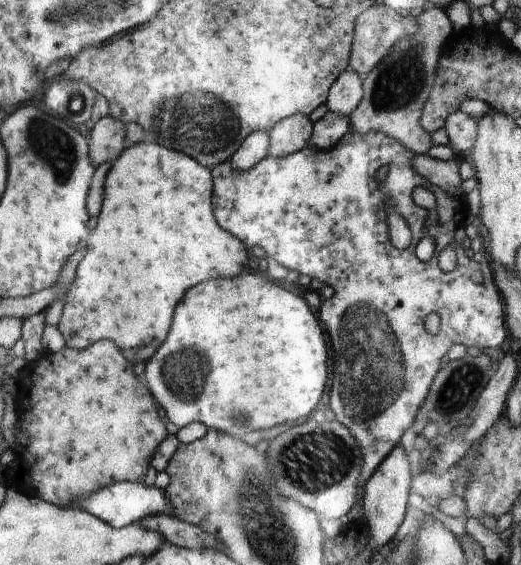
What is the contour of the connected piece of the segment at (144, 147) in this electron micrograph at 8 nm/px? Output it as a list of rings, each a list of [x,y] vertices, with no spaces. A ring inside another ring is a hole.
[[[138,143],[138,145],[132,144],[128,149],[126,147],[122,150],[120,157],[113,162],[114,167],[108,170],[106,175],[106,181],[104,181],[104,203],[102,203],[102,213],[98,217],[98,225],[96,229],[90,233],[90,239],[86,241],[86,255],[84,259],[80,261],[78,265],[78,275],[75,280],[69,285],[67,292],[65,293],[63,312],[58,322],[57,328],[62,337],[65,339],[65,345],[71,348],[86,349],[93,345],[93,343],[100,342],[100,339],[110,339],[114,343],[118,343],[118,347],[122,347],[122,351],[130,353],[130,359],[134,359],[134,363],[138,361],[148,361],[154,351],[164,343],[166,335],[168,335],[168,329],[170,329],[170,323],[172,323],[172,313],[174,313],[174,307],[180,303],[182,295],[206,281],[206,279],[214,279],[214,277],[236,277],[242,273],[246,261],[248,261],[248,253],[246,253],[245,243],[240,243],[238,239],[234,239],[234,235],[230,235],[228,231],[222,231],[214,219],[214,213],[212,213],[212,175],[210,175],[210,169],[198,165],[192,157],[184,157],[182,153],[178,151],[170,151],[166,147],[160,147],[156,143]],[[138,349],[150,349],[148,355],[136,355]]]

